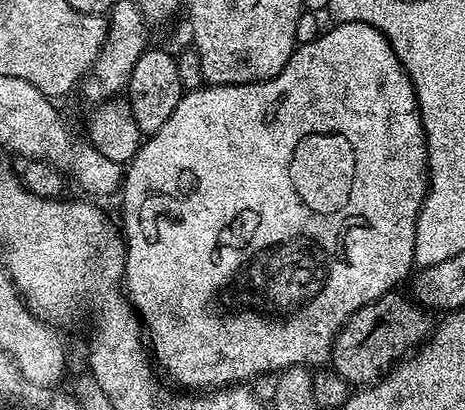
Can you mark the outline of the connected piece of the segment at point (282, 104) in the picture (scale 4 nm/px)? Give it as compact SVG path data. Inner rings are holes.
M339 22L330 25L330 30L326 34L321 34L318 38L313 38L310 42L302 41L294 50L291 60L275 76L266 82L248 82L247 84L235 84L234 86L211 86L202 84L196 90L182 93L179 104L175 112L171 112L171 117L167 119L167 124L159 128L159 132L148 135L142 141L141 147L137 150L137 155L129 161L127 169L123 174L123 185L119 190L121 196L121 218L125 221L123 225L123 241L125 244L125 276L123 279L123 289L133 304L144 333L147 335L148 345L151 347L152 357L156 365L165 369L165 374L173 382L178 382L178 387L189 392L208 392L214 388L224 388L234 384L249 384L253 379L261 374L277 374L282 370L292 366L304 366L306 368L321 368L330 361L333 353L333 341L337 339L337 334L343 328L343 324L363 304L371 304L371 300L381 298L390 293L401 281L410 277L414 269L413 253L415 252L415 228L417 227L417 217L421 211L421 205L425 202L425 196L429 188L429 157L425 151L425 129L421 123L421 113L417 107L417 97L415 88L407 76L407 72L401 66L399 56L391 48L391 44L386 40L385 34L371 24L362 22Z

